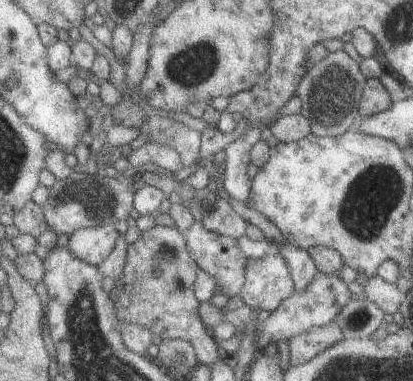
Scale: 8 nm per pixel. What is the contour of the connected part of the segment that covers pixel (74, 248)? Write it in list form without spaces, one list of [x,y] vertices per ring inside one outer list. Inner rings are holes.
[[[114,224],[80,228],[67,236],[67,248],[73,258],[97,266],[113,250],[118,236]]]

